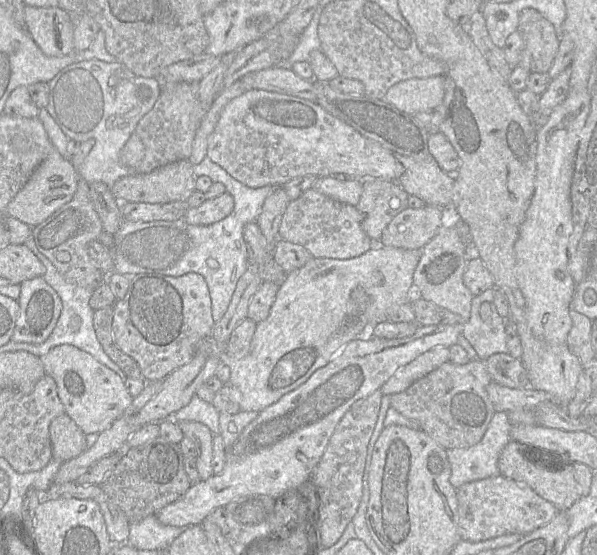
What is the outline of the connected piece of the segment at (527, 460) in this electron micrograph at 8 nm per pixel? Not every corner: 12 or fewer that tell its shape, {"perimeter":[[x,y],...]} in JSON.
{"perimeter":[[511,440],[500,475],[566,511],[580,498],[573,464],[560,468]]}

